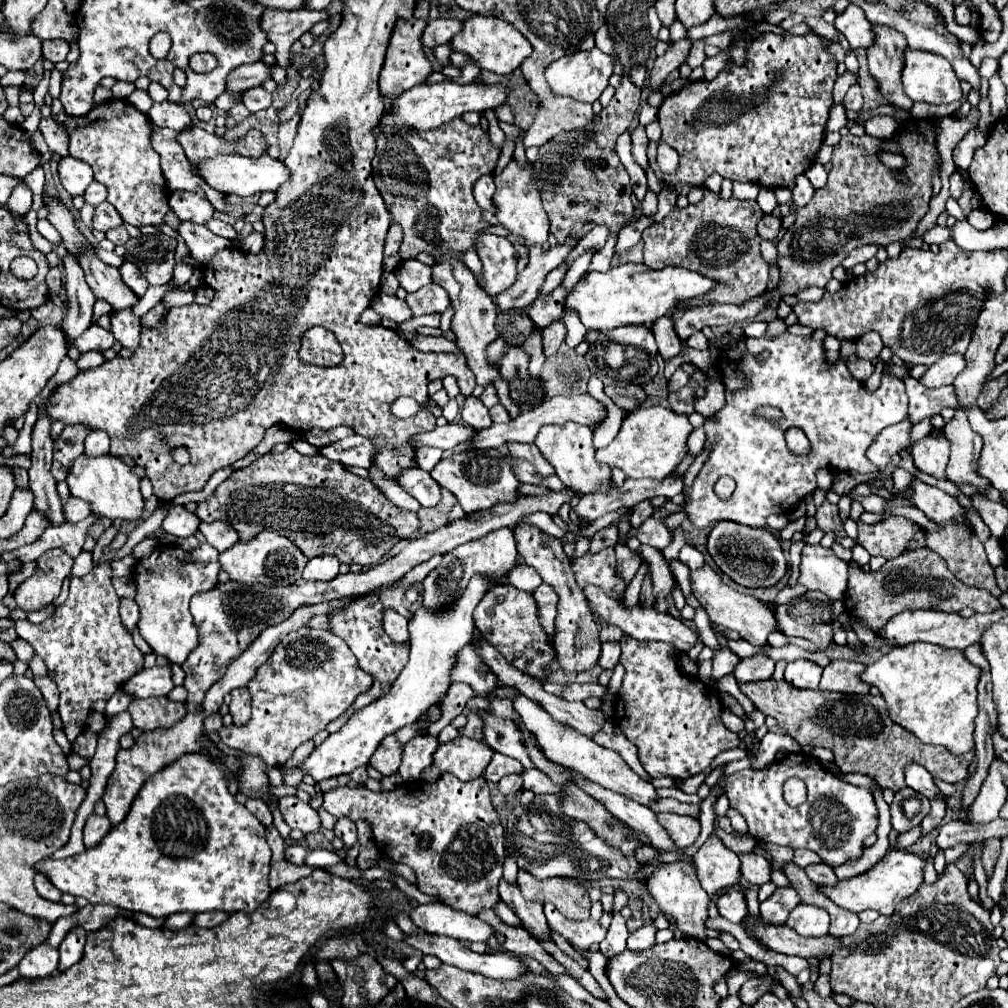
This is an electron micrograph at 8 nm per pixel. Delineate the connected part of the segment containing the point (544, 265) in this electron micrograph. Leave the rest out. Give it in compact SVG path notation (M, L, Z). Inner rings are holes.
M570 235L562 245L550 247L548 251L532 245L530 247L530 263L526 265L524 271L518 273L518 279L510 287L510 291L504 291L504 295L498 295L494 299L496 305L502 311L508 311L510 307L526 309L528 303L532 303L538 297L546 275L568 257L568 253L576 247L576 243L578 243L578 239Z

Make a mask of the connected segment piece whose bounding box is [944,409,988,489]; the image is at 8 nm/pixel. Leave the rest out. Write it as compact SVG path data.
M956 409L956 417L944 425L946 439L950 441L950 461L946 475L954 483L970 483L976 487L988 487L976 475L976 459L980 457L980 437L972 431L964 409Z

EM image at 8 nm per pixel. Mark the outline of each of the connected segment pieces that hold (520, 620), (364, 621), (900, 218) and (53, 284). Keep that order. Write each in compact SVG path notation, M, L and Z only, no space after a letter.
M508 583L492 587L492 591L484 595L484 599L478 603L474 611L474 625L480 631L480 635L506 657L510 665L532 677L548 677L544 665L554 659L554 649L548 643L548 637L538 623L536 601L532 593L518 591Z
M366 595L364 599L354 599L354 601L348 603L346 607L328 613L328 619L330 619L328 631L332 631L332 633L338 635L340 639L344 639L344 641L348 643L350 651L352 651L352 653L356 655L356 659L358 659L358 667L360 667L362 671L368 671L368 673L374 675L374 679L376 679L372 691L366 691L364 695L360 695L360 697L354 701L354 705L352 705L342 717L338 717L338 719L334 719L332 723L328 723L328 727L326 727L328 733L336 733L336 731L358 711L358 707L366 707L366 705L370 705L372 701L384 697L384 695L390 691L390 687L392 687L392 683L396 681L396 677L400 675L400 671L404 669L404 665L408 663L408 653L410 653L410 651L408 651L408 643L394 643L394 641L386 635L386 631L384 631L384 627L382 627L382 617L384 617L384 605L380 603L380 597L378 597L378 595Z
M930 119L904 121L892 137L900 147L900 155L908 159L902 167L904 181L896 179L894 171L886 167L878 153L884 151L884 139L870 135L854 137L846 135L834 147L832 171L828 173L828 183L814 193L812 201L796 211L796 221L788 227L782 241L778 241L778 267L780 267L780 285L776 291L764 293L760 299L750 299L740 307L734 305L708 305L696 307L682 313L674 313L674 327L682 341L686 341L694 331L704 327L734 325L748 319L754 319L760 309L772 297L794 295L804 287L826 287L832 279L832 269L838 267L844 257L862 245L886 247L896 241L904 241L914 235L920 219L928 211L932 199L932 175L940 165L940 153L936 149L936 123Z
M52 267L46 275L46 283L48 283L48 289L50 289L50 295L58 295L60 293L60 287L62 287L62 271L60 267Z

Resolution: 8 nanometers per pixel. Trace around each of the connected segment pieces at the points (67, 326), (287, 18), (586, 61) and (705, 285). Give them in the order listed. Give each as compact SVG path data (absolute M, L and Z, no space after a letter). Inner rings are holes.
M68 255L64 257L64 277L66 277L66 295L68 295L68 313L62 319L62 333L68 339L68 345L84 333L92 325L92 305L96 297L92 295L90 287L84 283L84 273Z
M300 7L294 11L280 11L280 9L266 9L260 27L268 35L268 41L276 45L276 63L286 69L288 65L288 51L296 39L300 39L306 31L312 29L314 23L328 19L328 11L312 11L310 7Z
M592 47L590 51L576 51L572 55L566 55L558 61L554 61L546 69L546 79L556 95L572 95L576 101L594 103L594 101L598 101L600 93L606 89L612 69L614 69L612 57L602 53L598 47Z
M624 263L608 269L606 273L588 271L578 279L578 283L568 291L564 301L564 313L578 313L586 331L610 331L620 325L642 323L650 327L660 315L666 315L682 299L692 299L696 295L708 293L716 283L704 279L700 273L692 273L680 267L664 267L660 271L648 269L636 263Z

